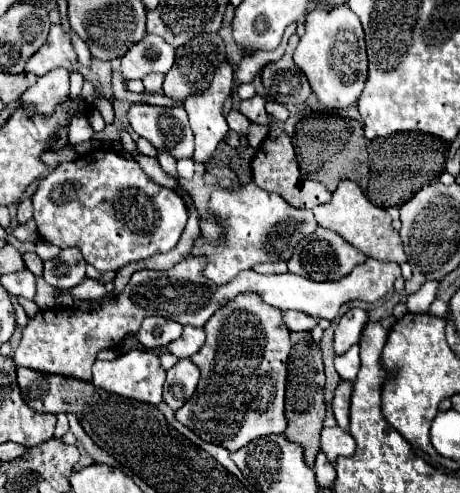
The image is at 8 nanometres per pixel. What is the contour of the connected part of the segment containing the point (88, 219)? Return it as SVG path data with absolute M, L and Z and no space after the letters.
M94 149L70 163L58 165L44 179L40 179L32 203L40 237L60 249L80 249L86 263L94 265L100 273L116 273L130 263L172 251L188 219L188 209L176 191L156 185L146 177L134 159L126 159L112 149Z

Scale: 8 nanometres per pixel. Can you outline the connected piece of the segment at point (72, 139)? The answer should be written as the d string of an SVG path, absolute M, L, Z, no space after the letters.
M84 115L72 119L70 127L68 127L68 143L78 145L78 143L84 143L90 139L92 139L92 127L90 127L88 119Z

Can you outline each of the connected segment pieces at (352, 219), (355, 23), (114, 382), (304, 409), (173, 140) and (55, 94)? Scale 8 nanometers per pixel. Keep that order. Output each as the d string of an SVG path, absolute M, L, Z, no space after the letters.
M348 179L340 181L338 189L332 193L332 199L326 205L320 205L314 209L314 217L320 227L340 233L340 237L344 237L350 245L354 245L366 257L380 259L380 261L396 261L396 263L408 261L402 239L400 239L398 231L392 227L392 219L386 213L386 209L372 205L364 197L358 183L354 183L354 181L348 181Z
M322 7L306 15L306 33L294 51L294 63L304 71L312 93L326 109L348 109L360 99L368 79L368 57L360 19L346 7Z
M140 349L128 351L116 357L114 361L94 361L94 367L92 367L92 385L96 385L98 389L104 389L120 397L152 403L152 405L158 405L162 401L164 379L166 379L166 371L160 365L160 357Z
M300 341L294 345L288 359L288 383L286 383L286 421L288 427L284 435L288 441L296 441L304 449L304 461L308 467L314 467L316 453L320 451L320 429L326 417L326 399L324 399L324 365L320 349L312 343Z
M132 105L128 111L132 129L148 139L156 149L166 149L174 159L194 155L194 133L188 125L188 113L178 107Z
M64 67L52 69L50 73L38 77L36 85L32 85L22 97L20 103L32 103L38 113L52 113L58 99L68 97L70 89L70 71Z

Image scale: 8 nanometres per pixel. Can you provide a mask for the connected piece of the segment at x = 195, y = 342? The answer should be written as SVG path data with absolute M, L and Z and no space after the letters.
M184 327L182 337L172 341L168 345L168 351L174 353L178 359L184 359L184 357L192 357L202 345L204 345L204 329Z

